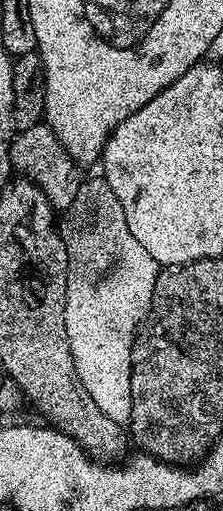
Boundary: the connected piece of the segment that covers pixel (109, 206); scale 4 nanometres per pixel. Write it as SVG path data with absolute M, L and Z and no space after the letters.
M96 178L89 182L81 183L80 192L76 196L76 204L82 215L88 215L88 232L72 232L64 236L64 245L68 248L68 289L66 290L66 338L70 338L70 354L74 358L74 366L78 370L78 374L82 378L82 386L86 386L86 390L90 394L90 398L94 398L94 402L98 402L98 406L102 411L109 413L114 418L114 422L127 425L132 418L132 395L130 394L130 374L132 373L132 345L136 343L136 333L138 329L145 323L146 317L152 311L152 295L154 294L154 286L157 278L160 277L162 271L158 262L154 262L154 258L150 258L150 253L143 248L138 242L138 238L134 238L134 234L130 234L130 230L124 221L122 214L122 206L118 206L118 198L114 198L114 190L110 190L110 186L102 178Z

